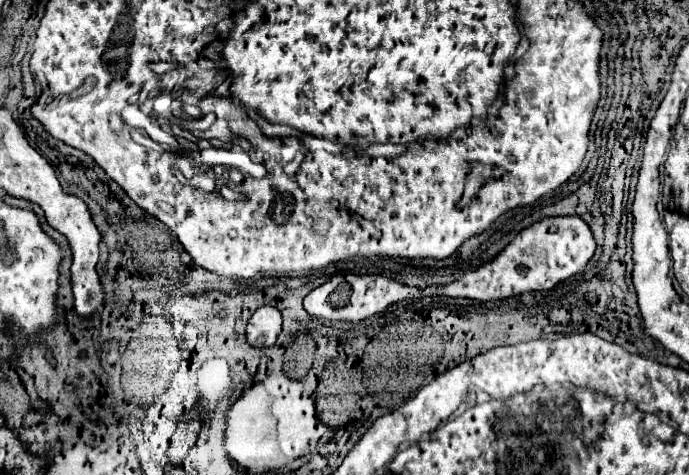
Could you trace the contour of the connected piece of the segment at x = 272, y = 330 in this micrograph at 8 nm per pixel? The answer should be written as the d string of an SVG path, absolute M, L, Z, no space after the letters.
M264 305L256 309L256 313L248 321L248 343L252 347L272 347L282 327L280 311L272 305Z

